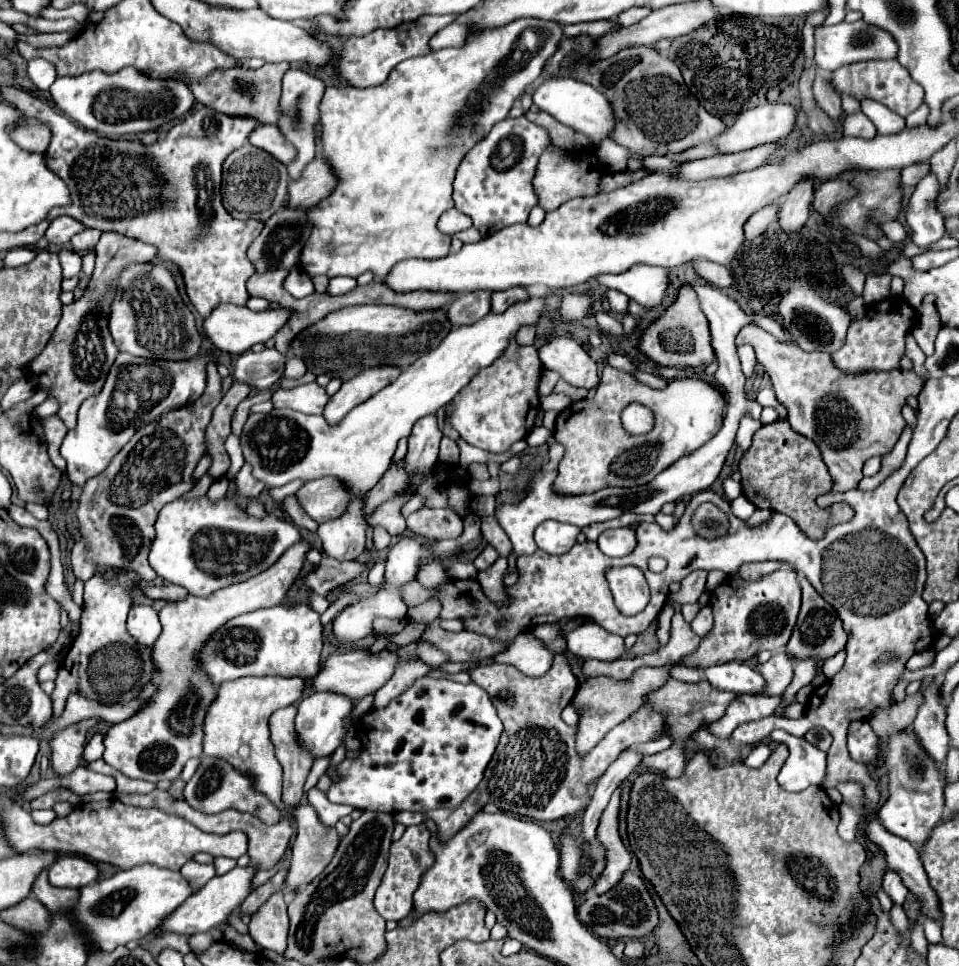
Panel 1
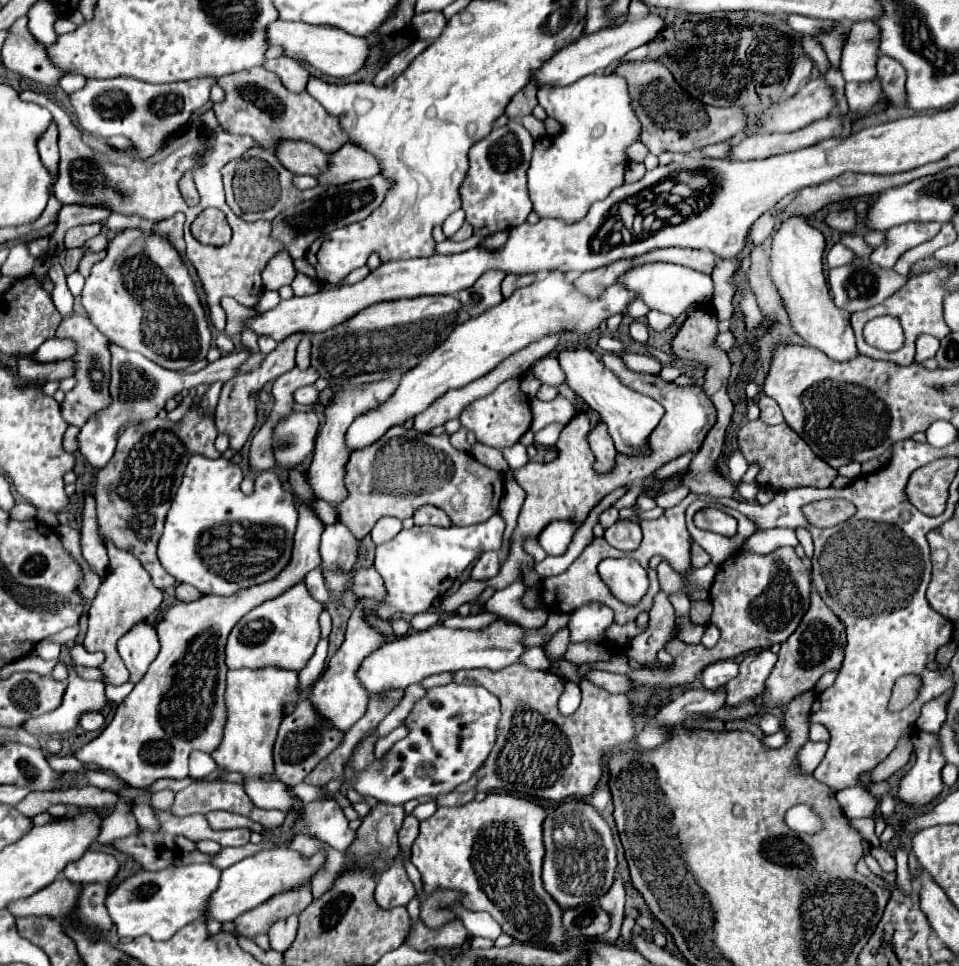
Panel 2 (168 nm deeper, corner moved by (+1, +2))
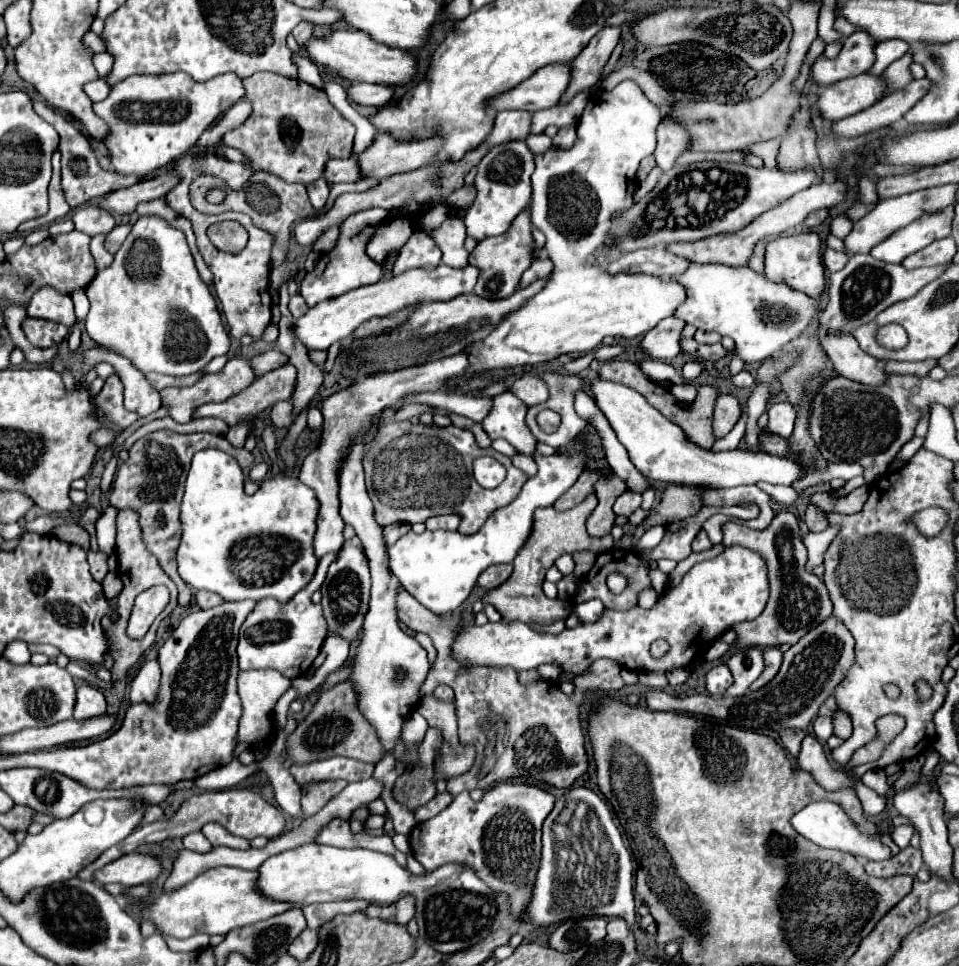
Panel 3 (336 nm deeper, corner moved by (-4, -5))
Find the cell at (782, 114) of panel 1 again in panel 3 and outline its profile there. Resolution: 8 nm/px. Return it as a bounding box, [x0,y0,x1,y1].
[815,74,885,122]

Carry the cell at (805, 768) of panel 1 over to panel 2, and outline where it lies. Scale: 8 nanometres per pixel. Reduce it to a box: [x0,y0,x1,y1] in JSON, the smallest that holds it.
[798,741,828,773]

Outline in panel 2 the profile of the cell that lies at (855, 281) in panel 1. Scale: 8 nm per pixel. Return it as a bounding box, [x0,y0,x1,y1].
[826,243,854,267]

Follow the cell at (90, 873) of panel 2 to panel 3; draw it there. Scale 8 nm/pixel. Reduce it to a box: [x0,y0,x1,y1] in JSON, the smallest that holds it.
[93,854,161,886]

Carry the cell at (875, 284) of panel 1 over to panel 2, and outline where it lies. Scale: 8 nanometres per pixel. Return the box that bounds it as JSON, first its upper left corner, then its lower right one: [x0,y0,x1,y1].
[870,223,940,267]

